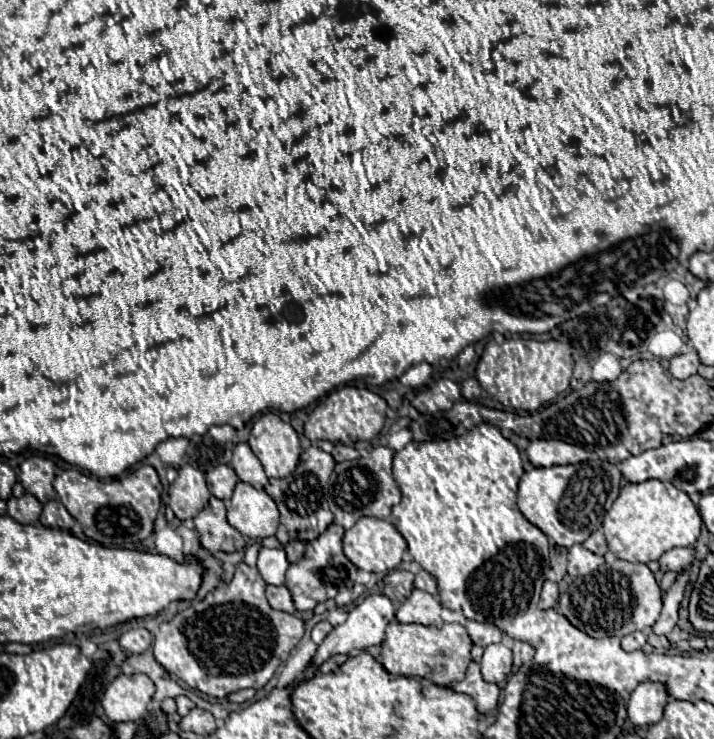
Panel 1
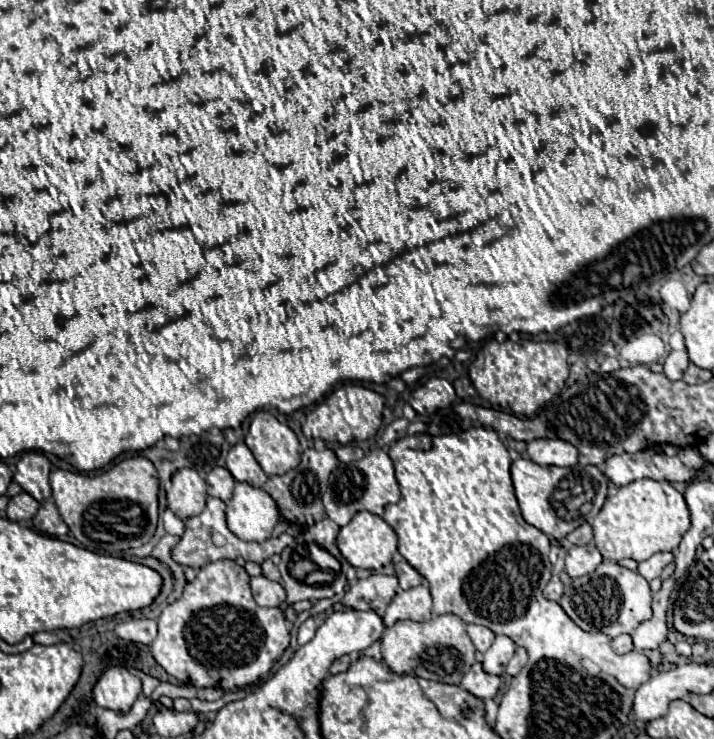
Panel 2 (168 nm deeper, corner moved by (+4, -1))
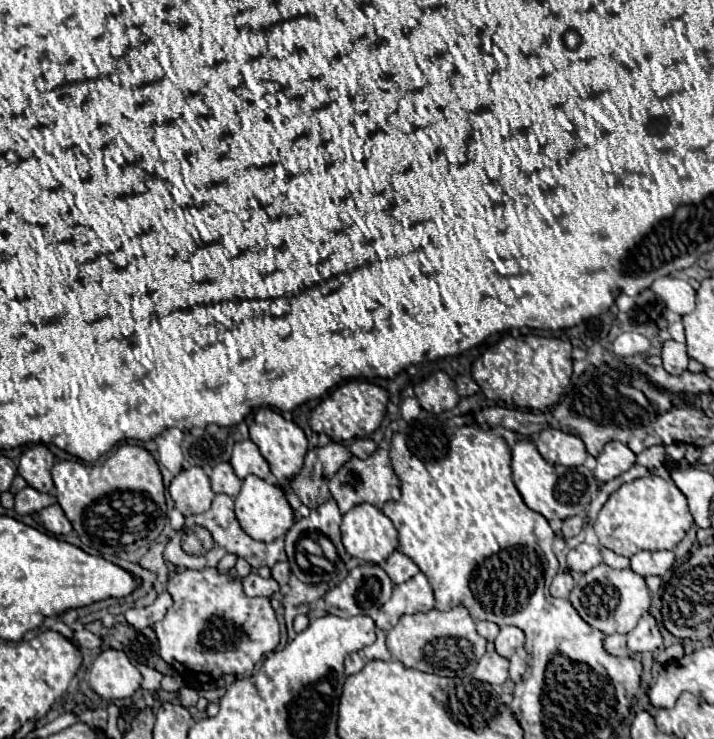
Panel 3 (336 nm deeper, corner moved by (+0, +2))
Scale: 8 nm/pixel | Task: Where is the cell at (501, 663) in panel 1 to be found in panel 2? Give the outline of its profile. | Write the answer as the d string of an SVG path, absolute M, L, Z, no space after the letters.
M496 636L494 644L484 654L484 662L482 662L484 672L500 676L504 672L506 664L510 662L514 650L516 650L516 644L508 636Z

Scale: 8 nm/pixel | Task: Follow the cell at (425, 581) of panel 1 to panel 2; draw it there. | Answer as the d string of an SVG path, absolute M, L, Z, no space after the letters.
M396 558L394 564L396 564L396 578L400 582L400 588L406 590L406 588L418 586L418 584L424 584L424 578L404 558Z

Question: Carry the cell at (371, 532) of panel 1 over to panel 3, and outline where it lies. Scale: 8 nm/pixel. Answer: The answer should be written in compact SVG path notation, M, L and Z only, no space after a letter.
M374 505L352 507L340 525L346 551L368 563L382 563L398 547L398 531L392 521Z

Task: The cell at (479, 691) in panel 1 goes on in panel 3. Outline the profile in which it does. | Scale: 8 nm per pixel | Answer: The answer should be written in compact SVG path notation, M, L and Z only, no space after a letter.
M488 651L480 659L480 663L474 671L474 677L480 681L486 681L490 685L502 685L508 679L508 665L510 665L508 659L504 659L496 651Z

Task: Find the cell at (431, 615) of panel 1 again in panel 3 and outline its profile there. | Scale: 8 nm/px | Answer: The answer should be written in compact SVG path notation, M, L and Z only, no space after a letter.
M416 573L402 585L394 585L392 597L376 617L376 627L382 631L390 631L398 623L398 619L406 613L426 613L434 609L432 587L424 573Z

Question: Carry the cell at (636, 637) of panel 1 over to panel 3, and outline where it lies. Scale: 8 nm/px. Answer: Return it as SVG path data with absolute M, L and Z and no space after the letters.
M608 635L604 639L604 649L614 655L614 657L626 657L628 649L626 649L626 637L624 635Z

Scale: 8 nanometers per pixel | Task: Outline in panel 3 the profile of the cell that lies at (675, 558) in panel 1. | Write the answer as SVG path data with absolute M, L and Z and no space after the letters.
M640 551L634 557L630 557L632 571L648 577L648 575L658 575L662 577L674 563L674 553L672 551Z

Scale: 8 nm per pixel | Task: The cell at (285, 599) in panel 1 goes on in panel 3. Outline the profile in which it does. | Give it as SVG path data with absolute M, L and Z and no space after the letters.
M250 573L248 577L244 577L242 587L248 597L260 597L260 595L270 597L272 593L278 591L278 583L274 579L264 579L258 573Z

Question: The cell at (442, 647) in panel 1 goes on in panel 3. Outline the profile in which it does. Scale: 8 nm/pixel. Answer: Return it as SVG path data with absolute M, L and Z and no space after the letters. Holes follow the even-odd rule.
M464 605L454 607L446 613L442 611L426 611L414 615L402 615L398 625L386 635L388 651L394 659L404 663L406 667L434 673L442 677L470 677L476 669L476 663L486 653L486 639L478 635L474 627L474 619L470 617ZM454 659L454 665L452 665ZM454 667L454 669L452 669Z

